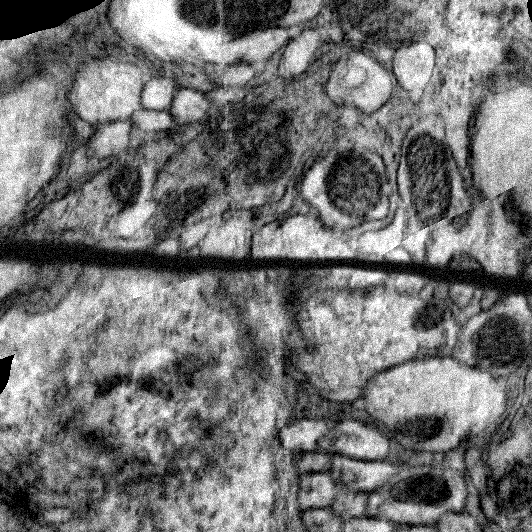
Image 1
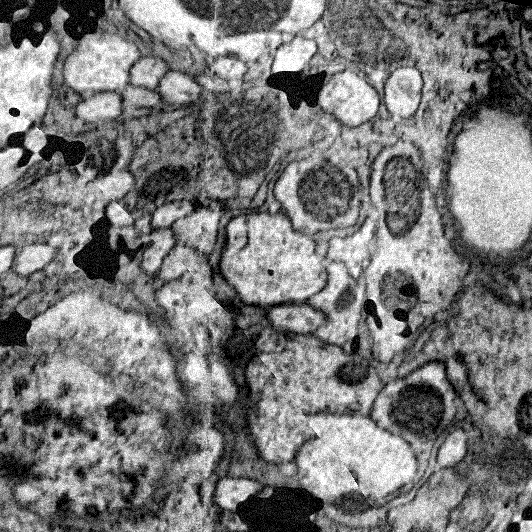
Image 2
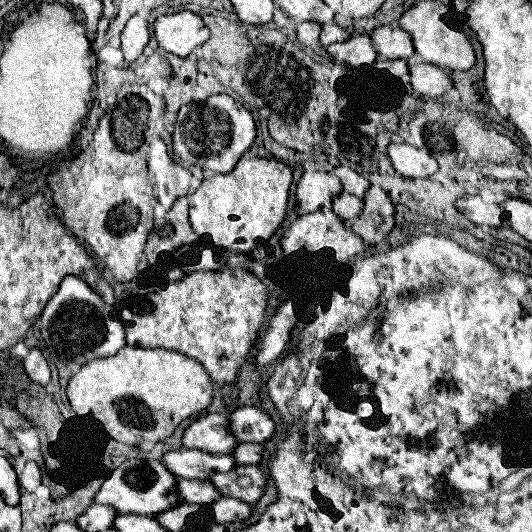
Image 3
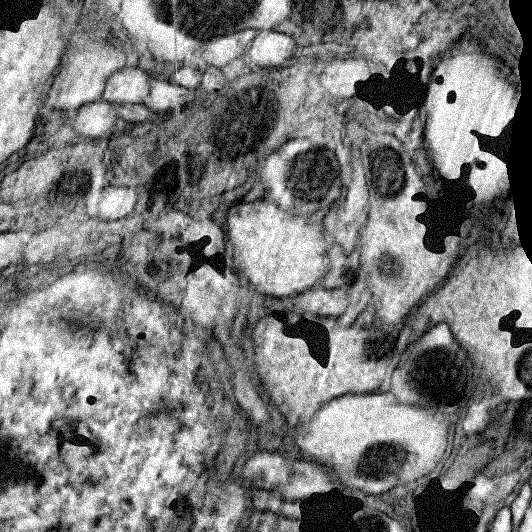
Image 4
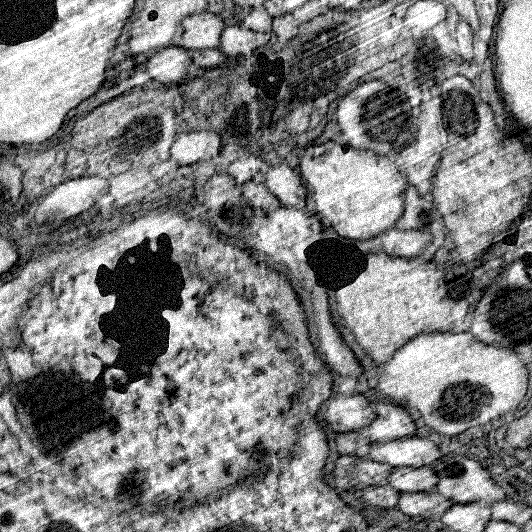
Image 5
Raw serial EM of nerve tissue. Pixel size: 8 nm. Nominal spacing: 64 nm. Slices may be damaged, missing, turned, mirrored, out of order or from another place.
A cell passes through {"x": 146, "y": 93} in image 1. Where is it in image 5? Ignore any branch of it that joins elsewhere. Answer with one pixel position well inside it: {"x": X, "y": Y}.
{"x": 203, "y": 31}

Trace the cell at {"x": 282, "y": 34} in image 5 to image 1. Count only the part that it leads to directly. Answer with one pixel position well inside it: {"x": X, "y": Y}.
{"x": 242, "y": 74}

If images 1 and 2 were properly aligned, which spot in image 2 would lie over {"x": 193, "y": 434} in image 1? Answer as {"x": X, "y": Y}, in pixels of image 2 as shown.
{"x": 115, "y": 477}

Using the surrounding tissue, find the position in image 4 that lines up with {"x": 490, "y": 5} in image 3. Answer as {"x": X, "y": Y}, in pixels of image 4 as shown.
{"x": 26, "y": 43}

